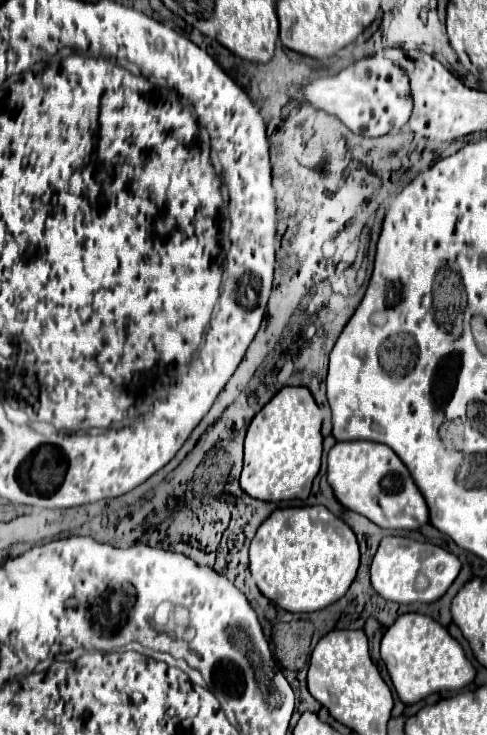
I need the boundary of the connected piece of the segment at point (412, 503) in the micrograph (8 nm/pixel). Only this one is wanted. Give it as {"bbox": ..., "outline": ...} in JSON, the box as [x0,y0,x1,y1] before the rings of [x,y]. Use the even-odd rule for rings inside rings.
{"bbox":[328,442,428,530],"outline":[[[336,442],[328,452],[328,484],[334,490],[336,500],[382,528],[418,530],[428,524],[428,506],[414,484],[408,468],[386,446],[378,442]],[[390,474],[390,478],[386,478]]]}

